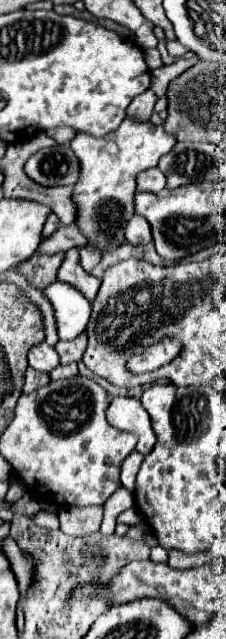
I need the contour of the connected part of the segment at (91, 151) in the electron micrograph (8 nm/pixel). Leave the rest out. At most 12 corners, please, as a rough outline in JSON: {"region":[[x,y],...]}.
{"region":[[124,119],[108,137],[78,133],[72,193],[88,249],[126,241],[136,177],[174,137]]}

